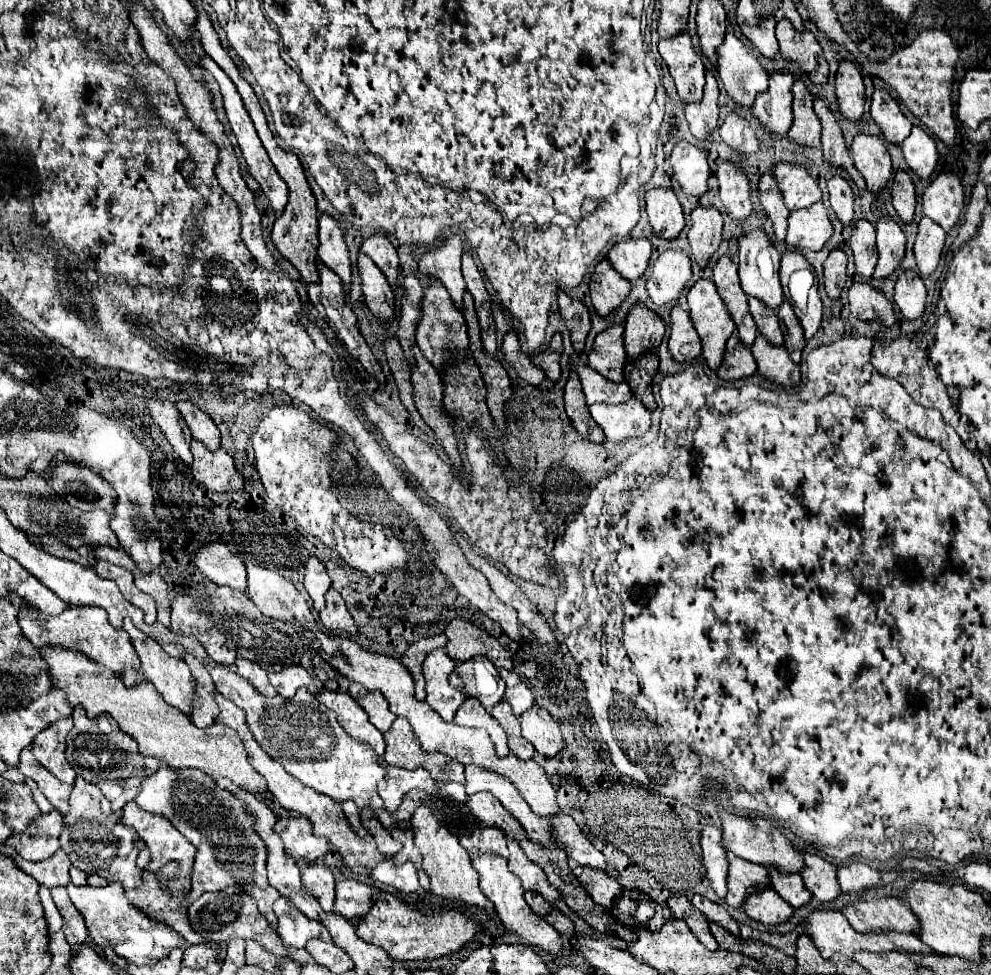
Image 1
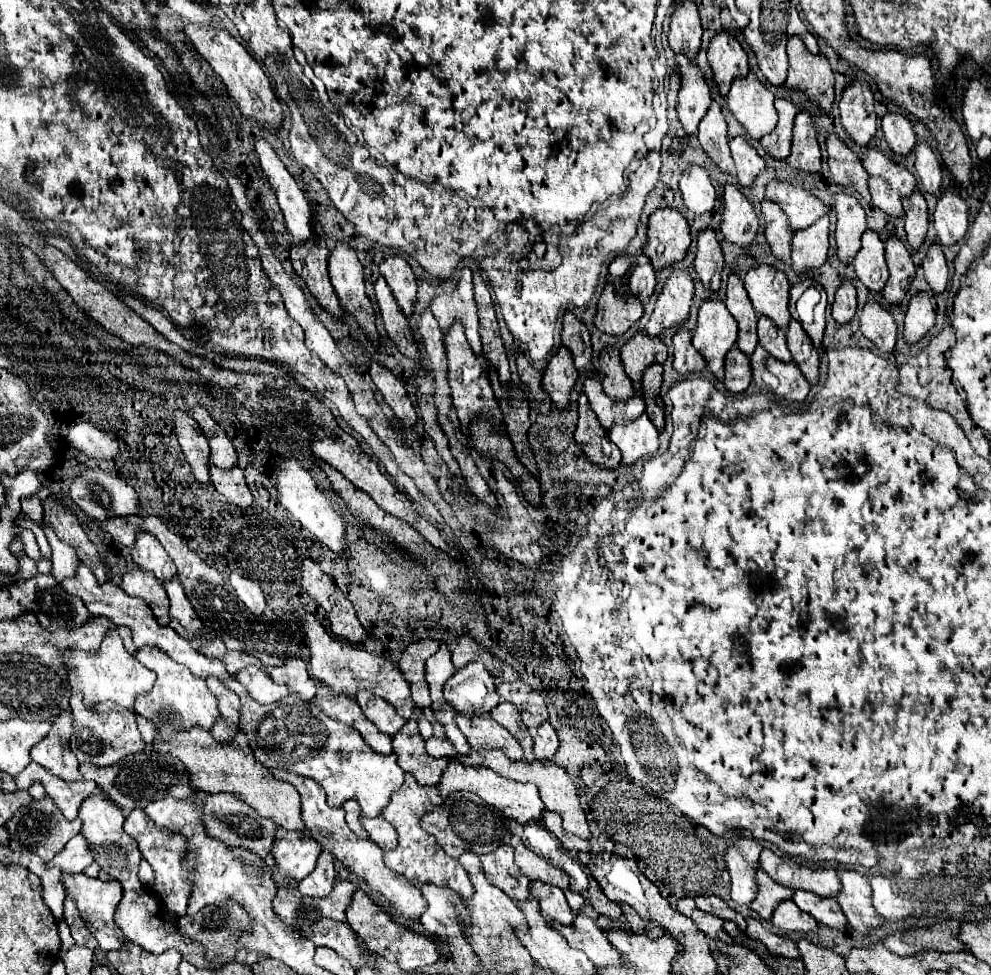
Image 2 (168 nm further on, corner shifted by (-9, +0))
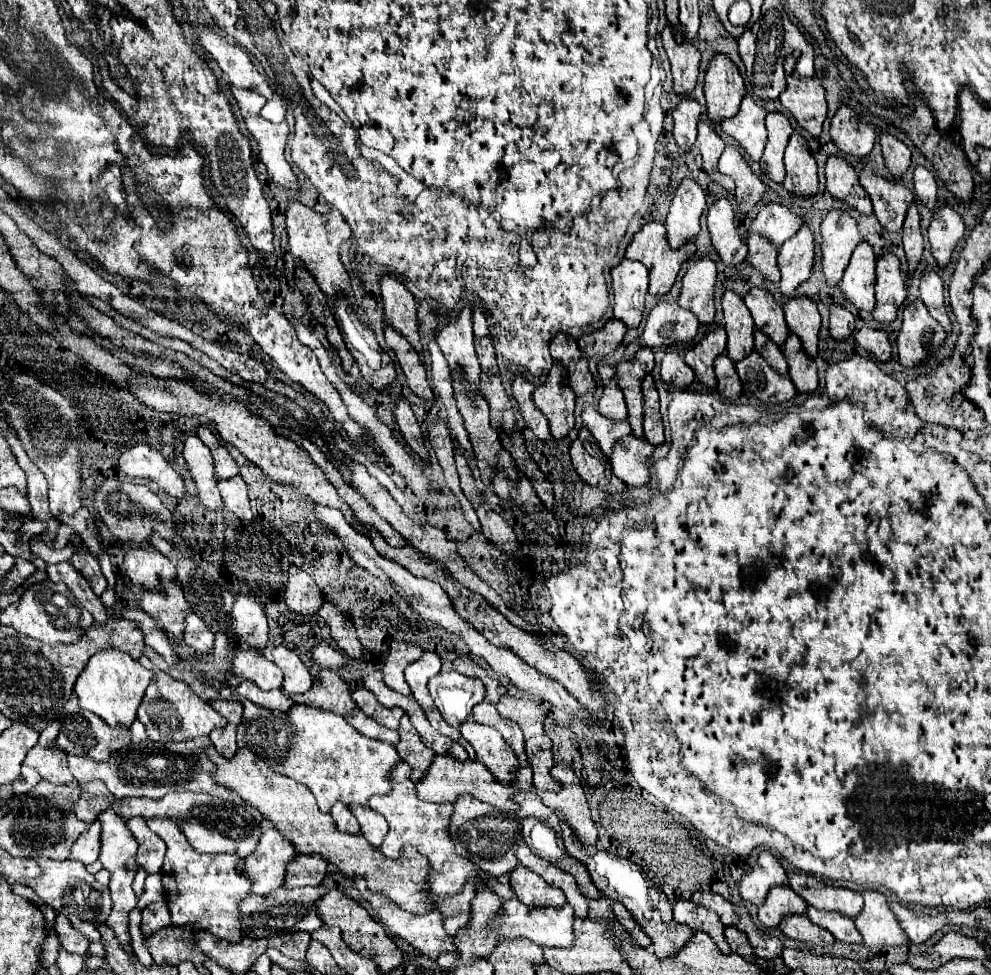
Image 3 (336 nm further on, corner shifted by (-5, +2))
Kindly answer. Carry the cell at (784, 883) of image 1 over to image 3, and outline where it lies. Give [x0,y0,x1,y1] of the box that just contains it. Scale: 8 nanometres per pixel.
[806,907,862,943]

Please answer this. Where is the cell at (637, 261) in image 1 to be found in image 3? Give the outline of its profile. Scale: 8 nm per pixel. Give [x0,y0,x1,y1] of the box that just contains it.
[612,259,648,329]

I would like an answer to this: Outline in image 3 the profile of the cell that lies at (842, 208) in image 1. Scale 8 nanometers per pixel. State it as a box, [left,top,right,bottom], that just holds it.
[822,209,862,285]

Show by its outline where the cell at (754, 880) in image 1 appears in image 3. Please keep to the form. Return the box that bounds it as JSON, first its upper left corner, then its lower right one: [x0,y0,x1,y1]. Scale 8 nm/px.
[758,887,808,927]

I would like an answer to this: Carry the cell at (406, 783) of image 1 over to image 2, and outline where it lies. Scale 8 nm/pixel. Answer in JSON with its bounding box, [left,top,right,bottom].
[382,773,474,899]

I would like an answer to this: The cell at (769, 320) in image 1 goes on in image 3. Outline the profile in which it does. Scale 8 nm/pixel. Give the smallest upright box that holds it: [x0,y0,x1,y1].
[754,331,788,375]

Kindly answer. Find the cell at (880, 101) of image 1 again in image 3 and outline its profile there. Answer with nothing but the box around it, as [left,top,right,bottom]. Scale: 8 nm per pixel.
[880,135,910,177]

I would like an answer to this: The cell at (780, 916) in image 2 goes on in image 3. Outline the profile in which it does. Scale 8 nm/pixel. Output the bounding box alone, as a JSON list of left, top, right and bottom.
[780,915,834,945]

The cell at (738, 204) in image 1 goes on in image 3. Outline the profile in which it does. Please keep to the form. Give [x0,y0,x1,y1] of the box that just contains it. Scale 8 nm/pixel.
[708,199,748,265]

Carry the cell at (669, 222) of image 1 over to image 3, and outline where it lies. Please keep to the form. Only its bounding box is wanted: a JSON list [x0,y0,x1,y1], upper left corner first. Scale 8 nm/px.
[626,223,696,295]

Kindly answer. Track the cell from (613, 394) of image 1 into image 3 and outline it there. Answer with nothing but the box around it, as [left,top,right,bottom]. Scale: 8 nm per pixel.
[582,407,630,457]

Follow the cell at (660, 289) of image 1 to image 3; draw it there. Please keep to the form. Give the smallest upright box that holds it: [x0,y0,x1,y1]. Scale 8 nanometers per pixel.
[624,301,698,359]

